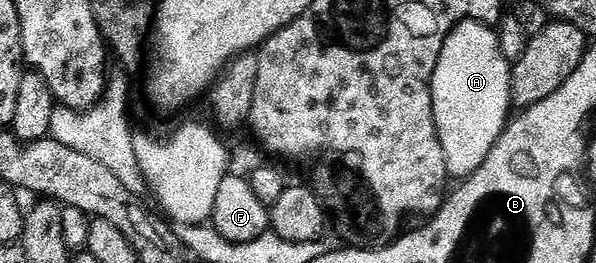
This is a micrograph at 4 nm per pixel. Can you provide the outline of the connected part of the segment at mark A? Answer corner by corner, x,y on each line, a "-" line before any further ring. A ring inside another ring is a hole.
458,22
453,28
453,32
449,32
445,44
441,44
441,56
437,56
437,68
433,72
433,80
431,81
431,95
433,96
433,116
437,124
437,136
441,140
441,152
445,152
445,168
452,179
466,180
471,177
473,172
477,172
477,168
481,168
481,164
485,164
489,152
495,147
504,130
507,129
508,121
513,114
511,67
512,63
508,62
507,57
501,52
498,33
492,27
486,26
484,22

